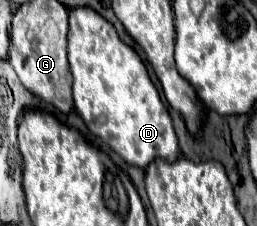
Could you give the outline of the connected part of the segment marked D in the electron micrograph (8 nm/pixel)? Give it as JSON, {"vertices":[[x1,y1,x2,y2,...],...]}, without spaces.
{"vertices":[[96,16,94,22,88,18,84,28,74,22,72,32,78,32,70,36,68,52,73,77,73,101,88,130,102,138,132,166,146,168,146,164,156,158,174,162,180,156,180,148,172,118,162,104,162,98,154,88,140,56,120,40,114,26,104,22,104,18,102,22,98,22]]}

